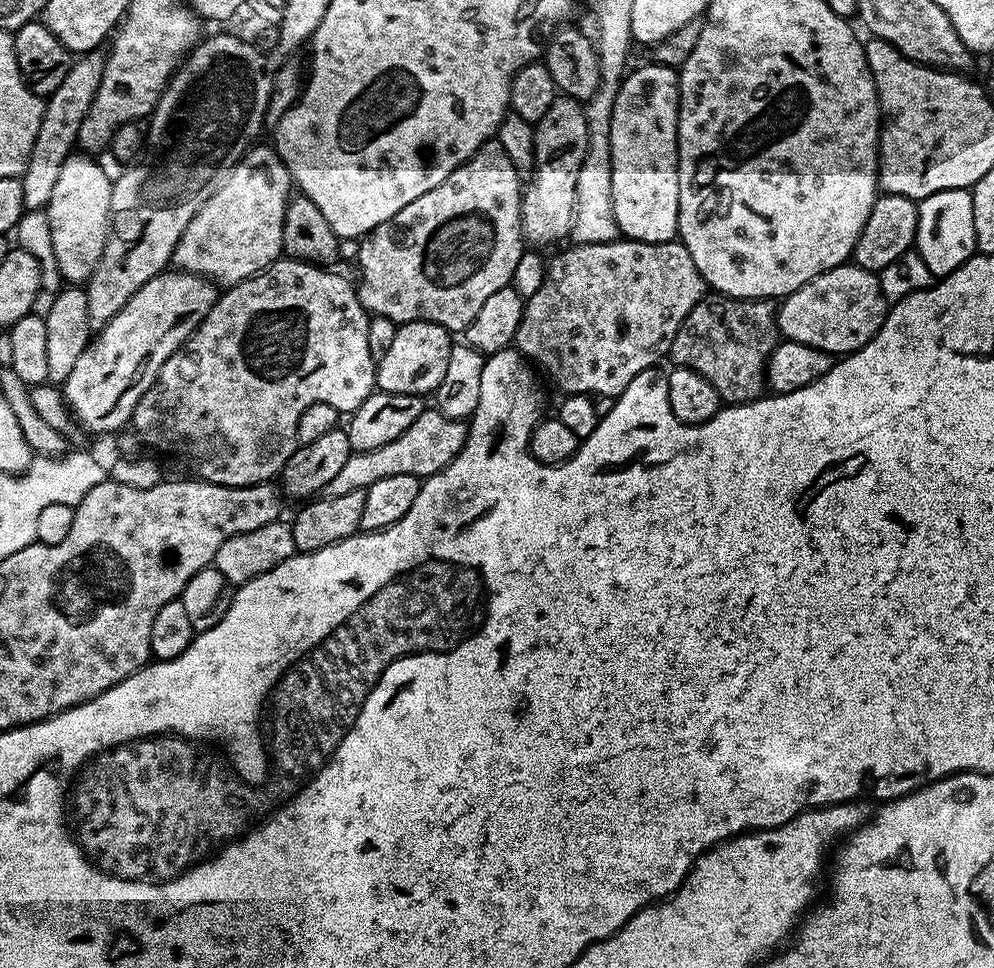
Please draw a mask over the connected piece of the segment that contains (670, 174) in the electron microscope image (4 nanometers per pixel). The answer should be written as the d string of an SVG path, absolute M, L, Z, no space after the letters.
M653 62L646 63L645 68L637 72L629 71L614 102L614 118L610 122L610 158L612 159L612 173L610 174L610 190L614 194L614 218L620 227L620 236L638 242L670 242L678 236L678 166L676 161L676 127L680 121L680 78L675 68L668 68Z

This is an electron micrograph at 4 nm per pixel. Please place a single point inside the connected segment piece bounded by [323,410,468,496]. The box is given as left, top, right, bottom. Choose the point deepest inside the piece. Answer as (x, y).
(430, 442)

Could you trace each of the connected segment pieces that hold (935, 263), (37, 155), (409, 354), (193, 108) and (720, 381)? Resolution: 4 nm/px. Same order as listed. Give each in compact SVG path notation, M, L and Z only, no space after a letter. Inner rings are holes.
M969 189L938 190L925 200L917 203L918 230L914 250L926 262L933 278L949 276L958 270L971 256L977 255L976 235L974 234L974 202Z
M99 51L81 55L73 63L66 78L62 78L62 86L58 86L58 90L54 90L54 94L47 97L42 122L38 126L38 138L34 138L34 146L28 155L26 170L20 177L24 191L25 209L47 209L50 194L58 182L58 174L77 147L78 130L82 126L82 118L86 118L86 114L98 94L103 69L104 56Z
M415 320L409 324L399 325L390 350L386 350L386 354L382 354L377 363L376 388L390 394L414 394L423 397L435 393L442 377L446 375L453 343L453 333L434 322Z
M212 36L209 40L207 38L201 39L191 49L186 62L181 63L176 71L172 73L172 78L166 85L164 95L160 97L160 101L158 101L155 110L151 114L150 123L152 125L147 125L146 128L146 156L148 152L149 160L141 159L139 162L127 165L123 174L112 182L112 193L110 194L110 210L112 214L108 225L108 241L102 250L102 258L98 258L98 266L94 270L94 274L90 274L90 278L84 288L86 314L90 316L90 326L93 333L102 331L112 321L114 314L118 314L118 310L122 310L122 306L126 306L126 302L130 302L130 298L134 298L134 294L138 294L138 290L142 286L146 286L146 282L150 282L155 276L159 276L161 272L172 264L172 255L178 246L178 238L182 238L182 230L186 230L190 218L194 218L194 214L198 214L198 210L204 205L206 198L210 198L210 194L214 194L214 190L224 181L228 171L244 157L249 148L253 147L255 140L252 139L259 132L262 132L264 128L266 106L270 102L270 94L272 93L274 64L271 64L268 60L271 59L261 52L255 43L248 41L247 44L246 41L239 40L236 36Z
M705 295L680 323L672 343L671 359L706 378L725 405L748 404L760 399L766 388L768 359L778 343L775 303L735 300L733 296Z

